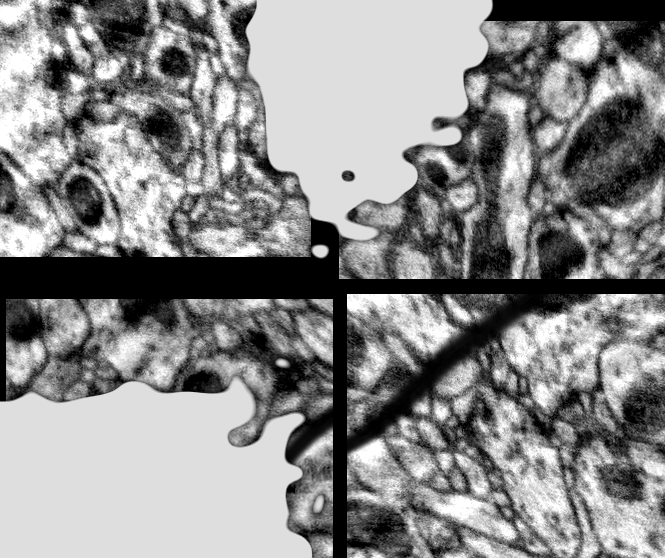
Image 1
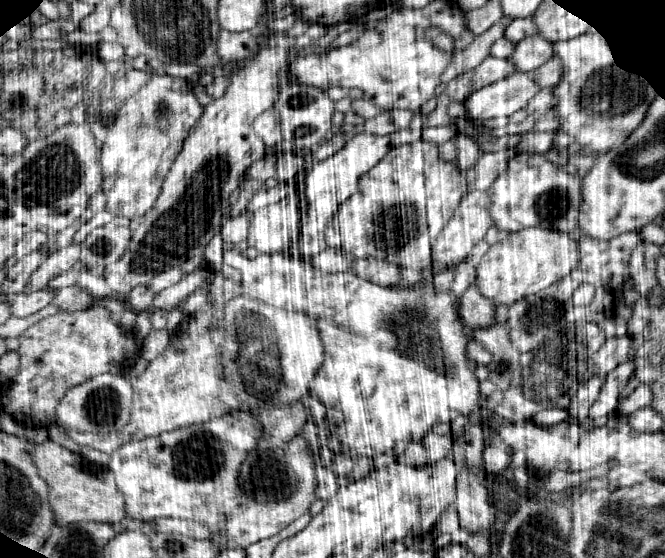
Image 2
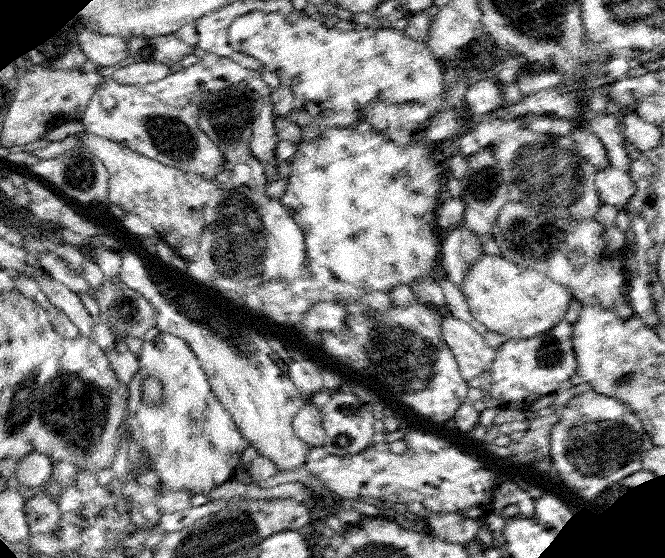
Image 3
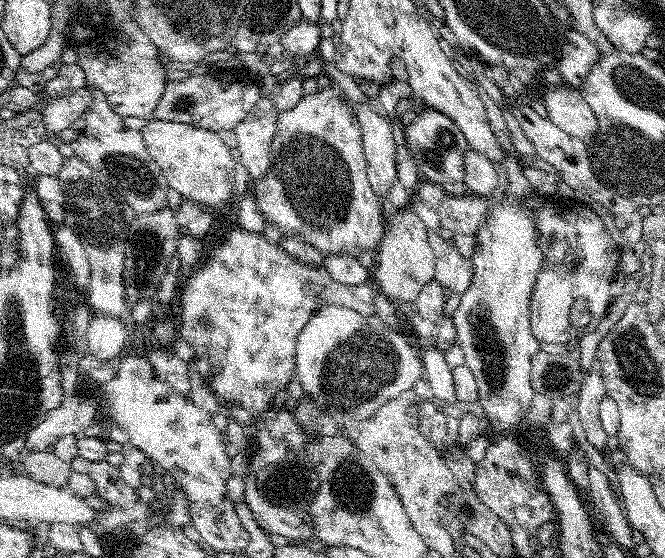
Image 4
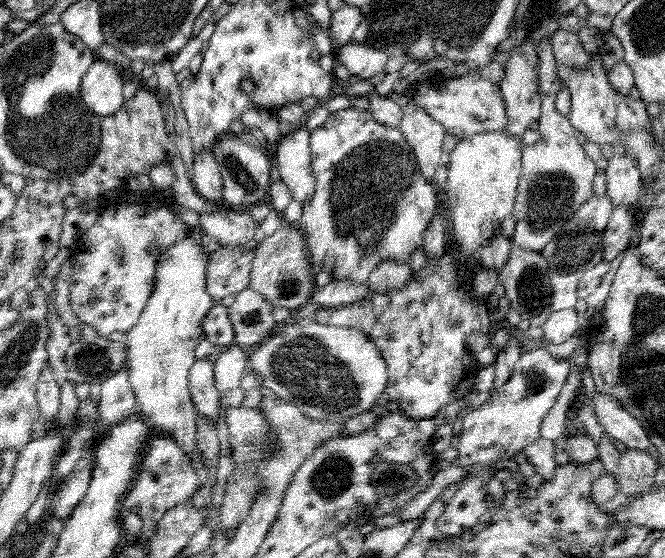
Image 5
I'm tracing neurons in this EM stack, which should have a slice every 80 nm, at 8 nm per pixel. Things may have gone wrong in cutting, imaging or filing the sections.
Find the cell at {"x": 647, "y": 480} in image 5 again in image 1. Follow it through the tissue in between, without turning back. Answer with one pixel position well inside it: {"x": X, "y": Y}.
{"x": 419, "y": 459}

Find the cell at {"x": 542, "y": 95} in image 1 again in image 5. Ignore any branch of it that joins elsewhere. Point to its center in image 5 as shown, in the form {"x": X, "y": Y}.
{"x": 102, "y": 90}

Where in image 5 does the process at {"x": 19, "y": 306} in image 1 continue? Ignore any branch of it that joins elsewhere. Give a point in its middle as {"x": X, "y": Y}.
{"x": 653, "y": 29}

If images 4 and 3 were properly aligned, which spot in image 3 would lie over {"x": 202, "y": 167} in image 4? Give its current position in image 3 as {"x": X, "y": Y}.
{"x": 492, "y": 293}

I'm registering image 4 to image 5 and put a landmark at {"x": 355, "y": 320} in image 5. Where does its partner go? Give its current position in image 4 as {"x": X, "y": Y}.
{"x": 330, "y": 298}

